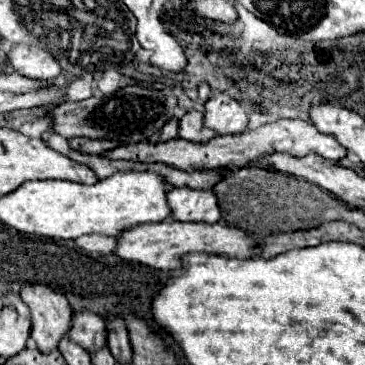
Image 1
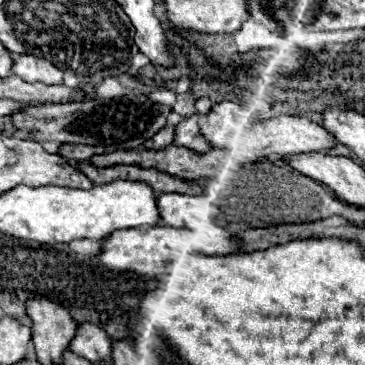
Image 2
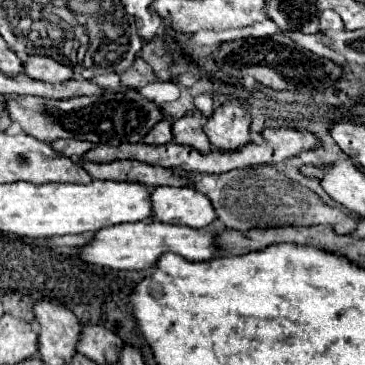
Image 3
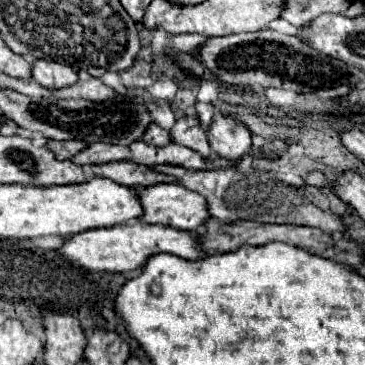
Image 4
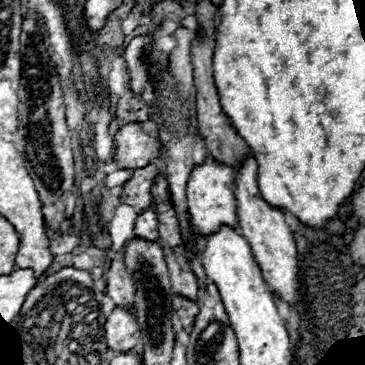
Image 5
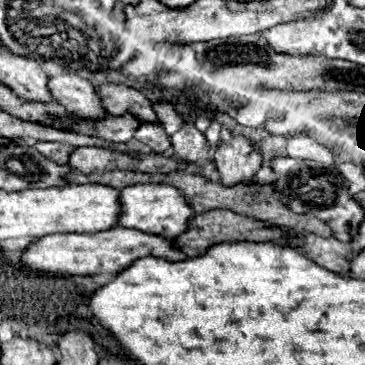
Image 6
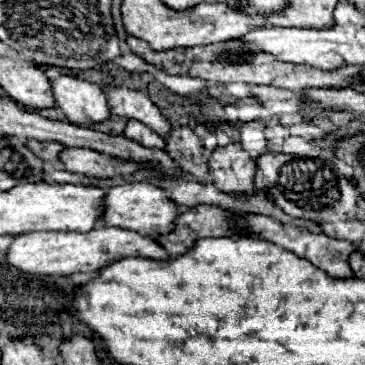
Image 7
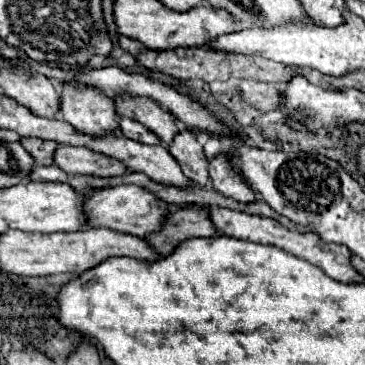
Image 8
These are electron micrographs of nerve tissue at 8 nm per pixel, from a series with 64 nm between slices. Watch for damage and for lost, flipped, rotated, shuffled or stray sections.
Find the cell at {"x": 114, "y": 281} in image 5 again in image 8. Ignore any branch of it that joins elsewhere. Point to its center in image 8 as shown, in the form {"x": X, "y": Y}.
{"x": 162, "y": 123}

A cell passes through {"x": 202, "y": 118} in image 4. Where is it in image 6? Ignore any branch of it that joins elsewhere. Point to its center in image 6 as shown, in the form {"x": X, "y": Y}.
{"x": 212, "y": 135}

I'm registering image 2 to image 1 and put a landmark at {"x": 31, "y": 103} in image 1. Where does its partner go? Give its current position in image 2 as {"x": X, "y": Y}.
{"x": 29, "y": 108}

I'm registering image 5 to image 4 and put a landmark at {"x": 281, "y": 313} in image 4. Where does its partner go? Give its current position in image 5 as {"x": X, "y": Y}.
{"x": 279, "y": 50}

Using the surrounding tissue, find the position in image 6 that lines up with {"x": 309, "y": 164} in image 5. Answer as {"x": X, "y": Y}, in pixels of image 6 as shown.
{"x": 168, "y": 311}

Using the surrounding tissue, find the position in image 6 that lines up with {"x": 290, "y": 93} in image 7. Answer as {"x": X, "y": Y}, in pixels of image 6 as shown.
{"x": 285, "y": 93}

